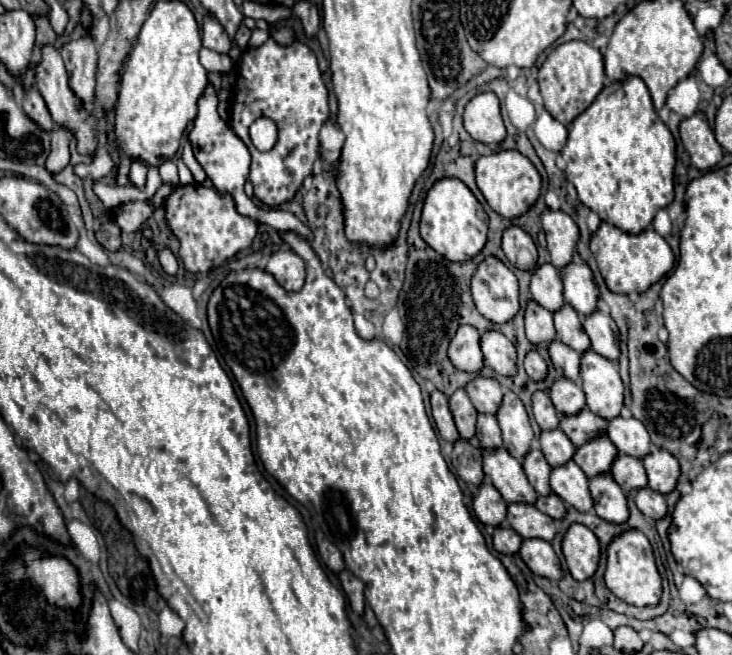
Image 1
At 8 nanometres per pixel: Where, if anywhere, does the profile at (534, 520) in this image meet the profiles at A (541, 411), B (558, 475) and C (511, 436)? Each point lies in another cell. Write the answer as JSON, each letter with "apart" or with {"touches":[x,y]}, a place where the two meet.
{"A":"apart","B":"apart","C":"apart"}

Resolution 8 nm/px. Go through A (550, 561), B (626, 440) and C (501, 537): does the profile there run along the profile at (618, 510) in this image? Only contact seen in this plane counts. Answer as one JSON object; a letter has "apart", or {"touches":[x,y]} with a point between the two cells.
{"A":"apart","B":"apart","C":"apart"}

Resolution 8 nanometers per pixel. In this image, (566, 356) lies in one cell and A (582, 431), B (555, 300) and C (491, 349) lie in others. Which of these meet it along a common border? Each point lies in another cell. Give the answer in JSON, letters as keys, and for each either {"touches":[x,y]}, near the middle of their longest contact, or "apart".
{"A":"apart","B":"apart","C":"apart"}

